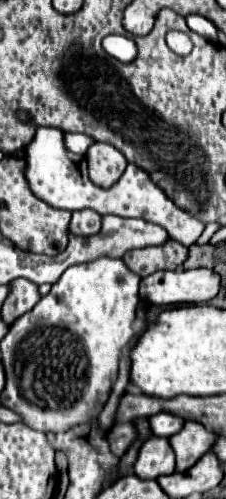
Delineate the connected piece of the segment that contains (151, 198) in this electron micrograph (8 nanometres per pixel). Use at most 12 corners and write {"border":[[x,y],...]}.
{"border":[[63,133],[25,147],[31,193],[55,209],[139,217],[187,247],[205,227],[133,163],[93,185]]}

